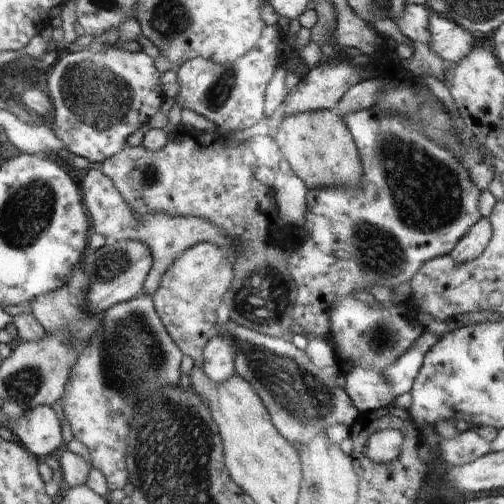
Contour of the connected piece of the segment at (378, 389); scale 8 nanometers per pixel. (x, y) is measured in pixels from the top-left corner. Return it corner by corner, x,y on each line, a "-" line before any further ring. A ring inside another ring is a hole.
358,365
343,368
346,379
341,391
346,391
352,404
360,413
390,407
395,402
391,386
384,375

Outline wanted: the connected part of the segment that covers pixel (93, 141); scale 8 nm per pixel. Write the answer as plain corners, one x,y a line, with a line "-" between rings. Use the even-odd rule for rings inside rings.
109,44
106,46
106,50
102,48
102,51
99,52
94,52
92,47
91,49
85,48
84,50
76,52
66,52
62,58
60,57
58,59
56,65
52,68
47,83
50,90
50,98
52,98
52,102
54,102
54,122
50,124
51,131
60,142
63,142
63,145
72,157
79,155
82,156
82,158
86,158
86,160
89,160
91,167
99,166
101,162
118,154
125,147
128,136
136,132
143,124
149,124
156,112
160,111
160,104
166,100
165,92
161,87
161,73
154,66
154,59
142,50
138,49
130,52
114,44

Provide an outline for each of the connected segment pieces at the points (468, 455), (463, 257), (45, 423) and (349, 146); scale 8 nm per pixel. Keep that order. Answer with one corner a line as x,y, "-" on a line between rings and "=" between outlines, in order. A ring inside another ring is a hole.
472,430
460,432
454,439
440,438
440,456
450,465
461,467
492,452
491,444
=
482,217
470,230
456,243
449,252
455,261
465,263
478,258
486,250
493,233
491,222
488,217
=
51,405
34,407
17,422
4,423
12,431
13,436
25,444
26,448
39,459
44,459
63,445
60,422
=
328,109
306,112
287,113
282,119
275,138
282,149
284,158
292,168
292,173
299,176
308,189
322,187
350,187
355,189
361,182
362,165
354,139
343,118

